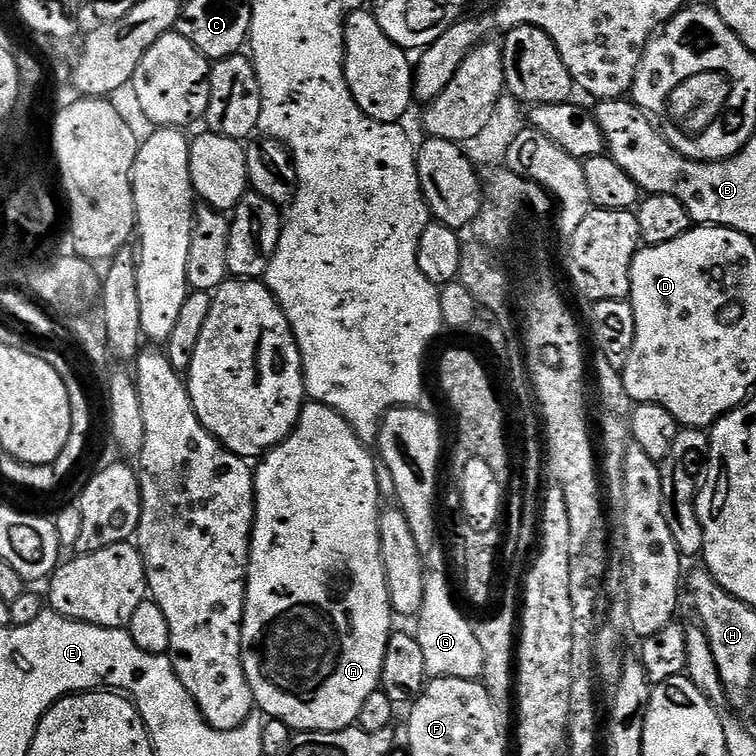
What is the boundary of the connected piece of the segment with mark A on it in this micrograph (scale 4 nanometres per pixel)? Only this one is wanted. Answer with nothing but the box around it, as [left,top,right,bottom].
[240,403,394,732]

